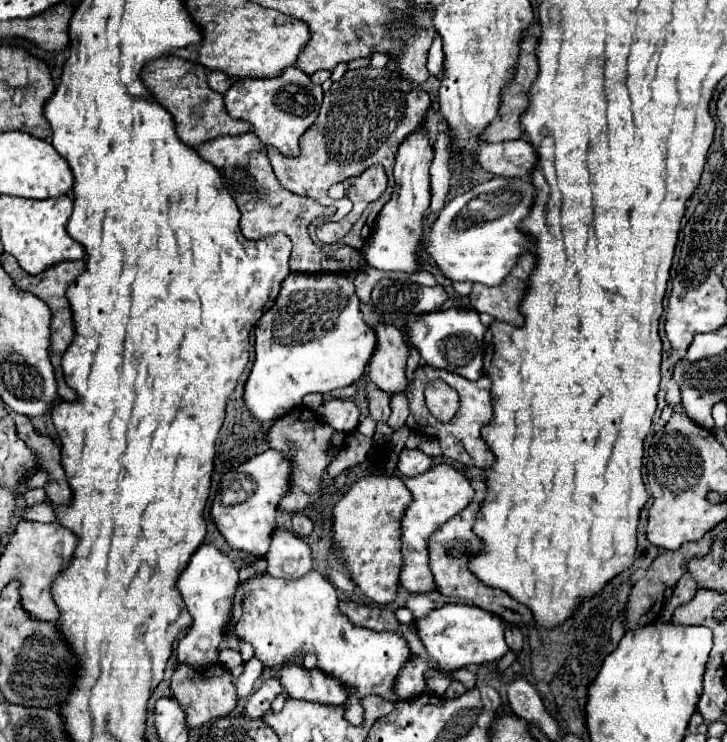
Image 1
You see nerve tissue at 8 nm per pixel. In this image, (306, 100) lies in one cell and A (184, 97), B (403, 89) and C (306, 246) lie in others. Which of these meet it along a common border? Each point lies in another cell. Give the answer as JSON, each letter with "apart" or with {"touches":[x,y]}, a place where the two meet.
{"A":{"touches":[234,117]},"B":{"touches":[301,134]},"C":{"touches":[259,138]}}

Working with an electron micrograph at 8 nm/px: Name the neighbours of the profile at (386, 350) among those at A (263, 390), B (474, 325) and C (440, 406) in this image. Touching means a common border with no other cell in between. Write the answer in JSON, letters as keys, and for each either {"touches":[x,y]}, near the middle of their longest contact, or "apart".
{"A":{"touches":[373,352]},"B":{"touches":[406,338]},"C":"apart"}

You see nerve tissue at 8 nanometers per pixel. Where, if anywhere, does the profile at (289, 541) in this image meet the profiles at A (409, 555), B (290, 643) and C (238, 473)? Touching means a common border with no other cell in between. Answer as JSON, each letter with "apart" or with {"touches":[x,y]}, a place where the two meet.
{"A":"apart","B":{"touches":[287,578]},"C":{"touches":[270,539]}}

